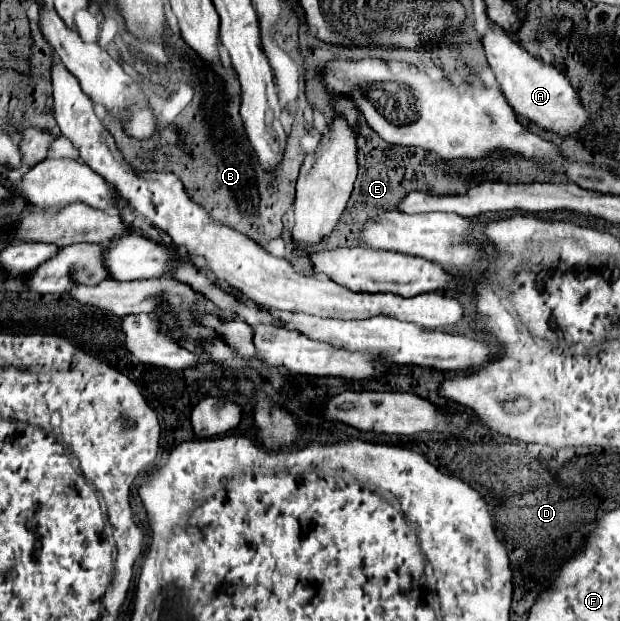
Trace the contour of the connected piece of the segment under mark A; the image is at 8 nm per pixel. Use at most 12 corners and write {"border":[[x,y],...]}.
{"border":[[497,25],[481,37],[507,103],[547,131],[585,129],[561,71]]}

